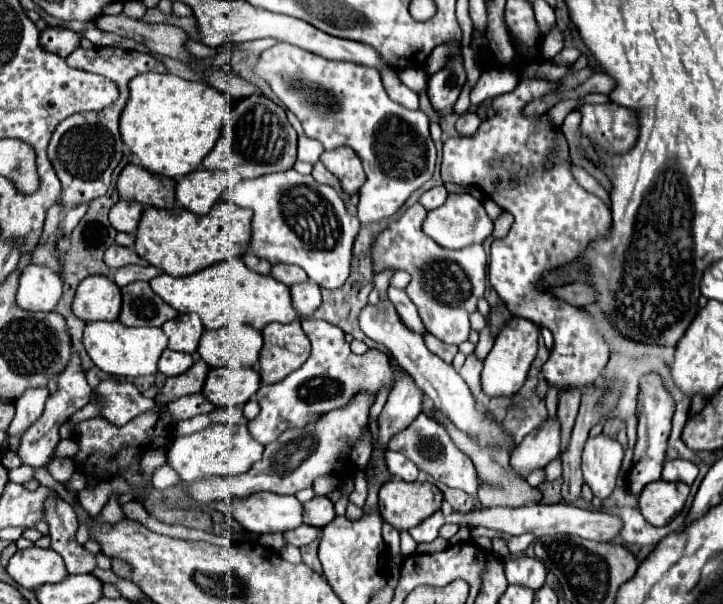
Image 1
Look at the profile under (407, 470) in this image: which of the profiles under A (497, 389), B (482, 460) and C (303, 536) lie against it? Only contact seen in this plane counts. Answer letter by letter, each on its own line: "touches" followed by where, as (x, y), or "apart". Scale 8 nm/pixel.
A: apart
B: apart
C: apart

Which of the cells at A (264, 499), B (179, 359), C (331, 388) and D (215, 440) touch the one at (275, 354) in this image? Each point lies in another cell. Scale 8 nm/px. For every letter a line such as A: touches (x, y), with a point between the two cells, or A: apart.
A: apart
B: apart
C: touches (303, 363)
D: apart

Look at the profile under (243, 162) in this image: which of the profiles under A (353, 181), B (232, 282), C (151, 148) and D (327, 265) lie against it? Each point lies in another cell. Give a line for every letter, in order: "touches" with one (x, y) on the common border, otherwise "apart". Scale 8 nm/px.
A: apart
B: apart
C: touches (223, 121)
D: touches (267, 173)

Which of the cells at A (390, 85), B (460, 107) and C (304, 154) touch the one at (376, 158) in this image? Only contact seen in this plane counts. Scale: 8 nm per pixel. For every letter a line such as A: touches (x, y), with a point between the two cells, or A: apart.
A: touches (390, 97)
B: apart
C: touches (317, 140)

